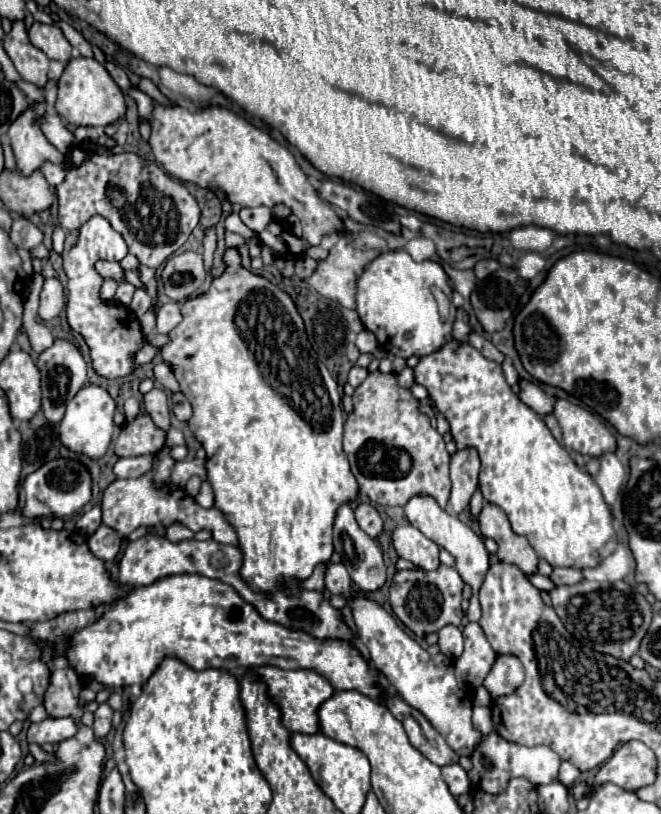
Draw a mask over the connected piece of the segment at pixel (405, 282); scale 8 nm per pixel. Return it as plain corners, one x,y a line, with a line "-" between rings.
406,250
382,252
358,278
356,312
360,314
366,330
376,334
378,344
386,352
402,358
426,356
442,348
446,340
452,340
452,322
456,316
456,308
450,306
448,318
442,318
430,286
438,286
448,298
452,298
452,288
448,284
444,268
434,260
414,262

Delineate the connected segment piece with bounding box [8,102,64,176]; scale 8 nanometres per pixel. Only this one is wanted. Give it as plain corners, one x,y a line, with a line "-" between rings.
32,102
30,110
26,110
8,130
8,138
16,156
16,166
22,172
22,176
30,176
44,162
64,162
64,156
52,144
48,144
38,126
38,118
44,114
44,110
46,104

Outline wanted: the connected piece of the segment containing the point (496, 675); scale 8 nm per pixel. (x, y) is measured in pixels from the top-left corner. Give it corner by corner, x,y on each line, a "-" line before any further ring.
498,656
494,662
494,668
484,680
484,686
488,688
492,698
510,694
522,684
524,680
524,668
518,658
514,656

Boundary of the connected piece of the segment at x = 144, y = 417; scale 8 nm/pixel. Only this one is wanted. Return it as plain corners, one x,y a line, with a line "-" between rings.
140,414
122,428
118,440
114,442
116,456
158,454
164,446
164,440
166,432
156,428
148,414

